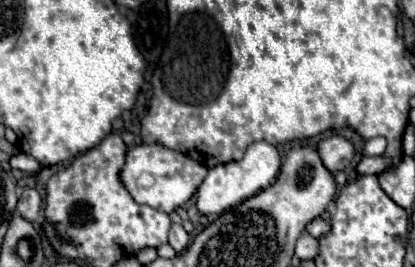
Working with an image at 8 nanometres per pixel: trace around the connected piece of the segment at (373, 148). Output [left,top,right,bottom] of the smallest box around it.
[362,138,386,156]

